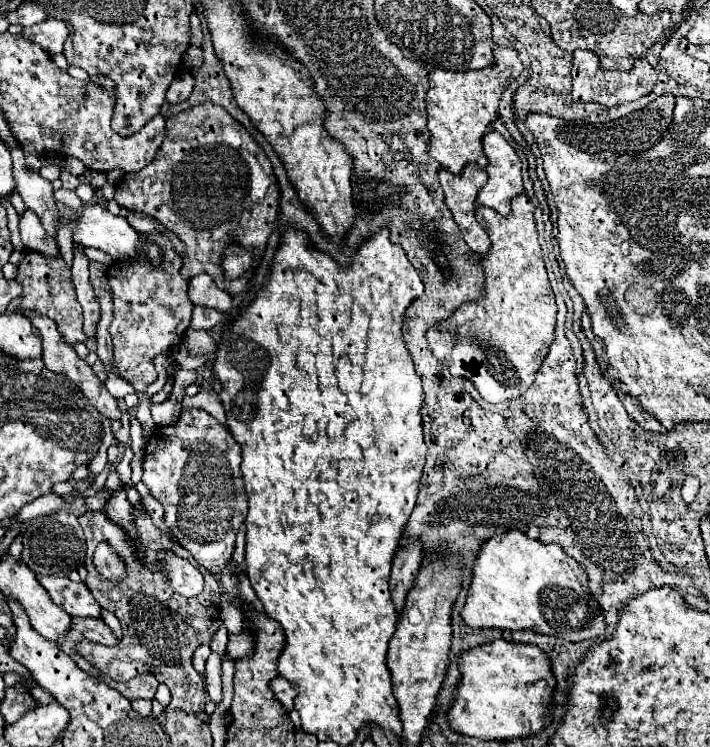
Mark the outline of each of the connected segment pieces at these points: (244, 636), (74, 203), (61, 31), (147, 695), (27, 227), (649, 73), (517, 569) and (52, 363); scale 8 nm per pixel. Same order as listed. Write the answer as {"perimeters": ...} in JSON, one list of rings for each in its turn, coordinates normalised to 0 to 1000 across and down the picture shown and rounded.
{"perimeters":[[[[335,847],[335,850],[324,853],[318,874],[321,874],[321,880],[327,880],[332,885],[332,882],[338,882],[344,877],[352,877],[355,866],[358,866],[355,863],[355,853],[349,847]]],[[[85,253],[76,258],[79,266],[85,266],[94,277],[104,278],[104,282],[113,282],[118,277],[118,272],[113,269],[113,264],[107,261],[107,256],[96,256],[96,253]]],[[[65,25],[59,31],[37,36],[31,41],[31,50],[39,50],[39,55],[54,58],[62,68],[76,74],[76,71],[87,71],[87,60],[96,50],[96,36],[90,28]]],[[[206,901],[206,904],[192,904],[186,912],[177,912],[177,914],[158,914],[158,920],[163,925],[169,925],[183,938],[189,938],[189,936],[217,936],[223,909],[217,906],[217,901]]],[[[37,280],[28,290],[28,317],[31,317],[34,331],[39,331],[39,333],[48,333],[65,344],[85,341],[79,323],[65,315],[65,309],[56,301],[56,293],[42,280]]],[[[820,66],[808,68],[808,82],[806,82],[806,130],[808,135],[823,135],[823,138],[837,135],[854,143],[876,141],[876,138],[896,135],[913,127],[921,119],[924,108],[927,108],[924,92],[907,76],[899,76],[887,95],[854,95],[848,92],[845,79],[837,68],[820,68]]],[[[727,708],[701,714],[676,730],[651,829],[668,842],[749,842],[752,847],[780,850],[797,858],[845,853],[854,842],[817,756],[786,727],[763,727]]],[[[39,419],[37,422],[45,435],[51,435],[51,440],[56,443],[59,448],[59,456],[62,456],[62,473],[59,473],[59,483],[62,489],[76,497],[76,499],[85,499],[85,502],[93,502],[104,515],[110,515],[110,521],[118,526],[118,531],[124,531],[124,537],[146,556],[146,558],[155,558],[155,561],[169,561],[169,548],[163,542],[163,534],[149,523],[146,513],[132,502],[130,491],[110,478],[110,473],[104,470],[101,462],[90,462],[90,456],[85,456],[85,443],[79,440],[79,432],[70,427],[70,424],[56,424],[56,419]]]]}

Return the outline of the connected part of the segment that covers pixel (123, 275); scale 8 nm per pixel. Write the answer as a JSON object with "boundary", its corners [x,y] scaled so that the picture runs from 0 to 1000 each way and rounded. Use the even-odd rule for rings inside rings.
{"boundary":[[[214,312],[200,315],[228,331],[231,349],[225,357],[214,357],[200,341],[186,352],[161,352],[152,360],[152,379],[158,384],[161,400],[161,430],[155,435],[155,448],[161,459],[161,486],[172,505],[180,507],[192,523],[203,523],[214,510],[220,510],[220,497],[214,489],[217,475],[237,470],[256,456],[268,435],[268,422],[273,406],[265,398],[265,376],[254,371],[256,347],[245,339],[242,325],[234,315]]]}

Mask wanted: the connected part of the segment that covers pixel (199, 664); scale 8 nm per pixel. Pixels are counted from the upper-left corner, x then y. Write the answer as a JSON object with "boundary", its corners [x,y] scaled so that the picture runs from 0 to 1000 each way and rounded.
{"boundary":[[[282,863],[276,869],[276,874],[273,874],[273,893],[282,896],[282,898],[287,898],[287,890],[290,890],[293,877],[296,877],[296,866],[293,863]]]}

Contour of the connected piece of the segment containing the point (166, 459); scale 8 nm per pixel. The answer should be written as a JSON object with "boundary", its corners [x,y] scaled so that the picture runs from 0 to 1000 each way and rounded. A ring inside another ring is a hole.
{"boundary":[[[285,548],[256,550],[242,572],[217,574],[203,601],[200,647],[228,673],[231,703],[293,764],[310,764],[321,756],[332,716],[346,697],[349,673],[338,617],[341,604],[324,577]]]}

